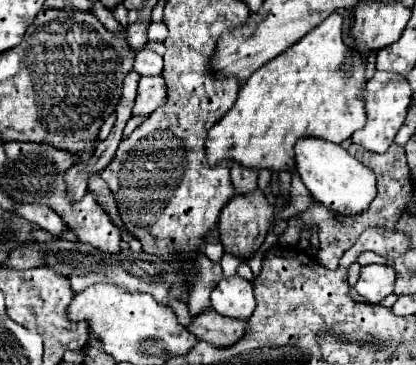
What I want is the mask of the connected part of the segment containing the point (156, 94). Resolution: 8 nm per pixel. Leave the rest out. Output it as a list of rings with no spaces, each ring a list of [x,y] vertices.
[[[162,75],[140,77],[138,95],[132,109],[132,117],[148,117],[152,111],[166,103],[166,83]]]

